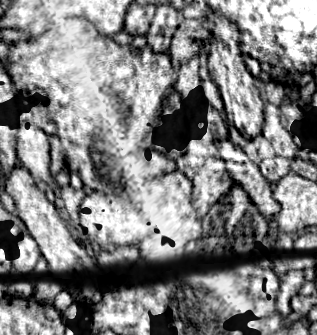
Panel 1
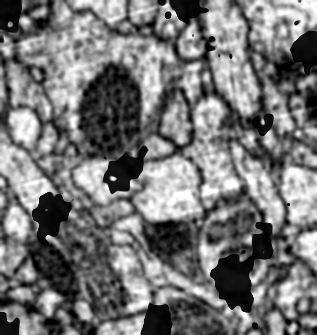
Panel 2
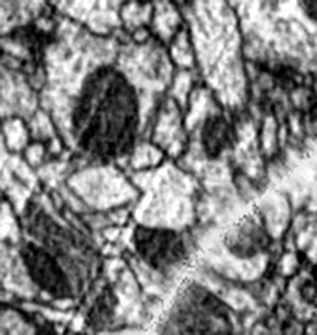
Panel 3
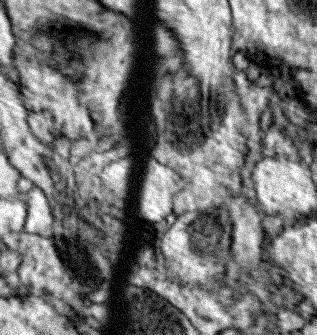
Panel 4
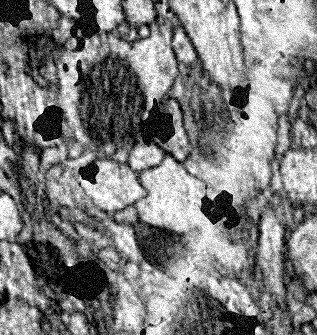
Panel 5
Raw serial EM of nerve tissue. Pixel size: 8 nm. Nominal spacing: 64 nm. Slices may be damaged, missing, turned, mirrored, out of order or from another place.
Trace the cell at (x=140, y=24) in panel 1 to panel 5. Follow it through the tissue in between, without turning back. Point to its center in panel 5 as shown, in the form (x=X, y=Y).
(x=139, y=10)

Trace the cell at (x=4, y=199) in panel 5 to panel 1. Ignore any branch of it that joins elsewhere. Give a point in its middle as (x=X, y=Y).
(x=25, y=256)

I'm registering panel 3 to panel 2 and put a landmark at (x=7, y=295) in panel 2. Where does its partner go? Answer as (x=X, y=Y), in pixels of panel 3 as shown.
(x=0, y=304)

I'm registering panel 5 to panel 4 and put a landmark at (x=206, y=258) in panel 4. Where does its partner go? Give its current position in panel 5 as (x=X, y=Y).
(x=240, y=251)

